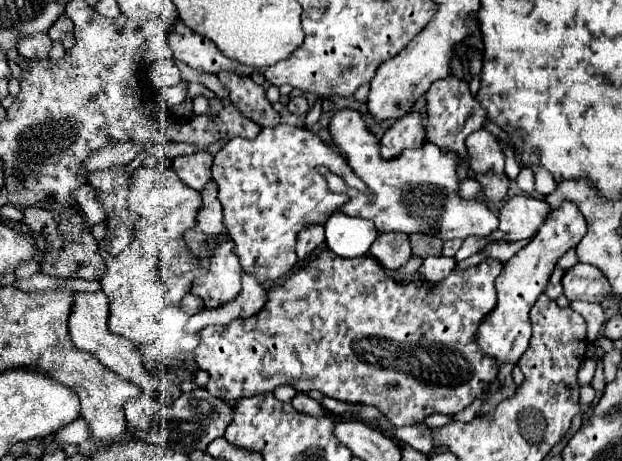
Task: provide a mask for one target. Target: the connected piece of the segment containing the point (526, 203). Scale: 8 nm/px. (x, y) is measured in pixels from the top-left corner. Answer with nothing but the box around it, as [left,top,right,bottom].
[500,196,550,242]

